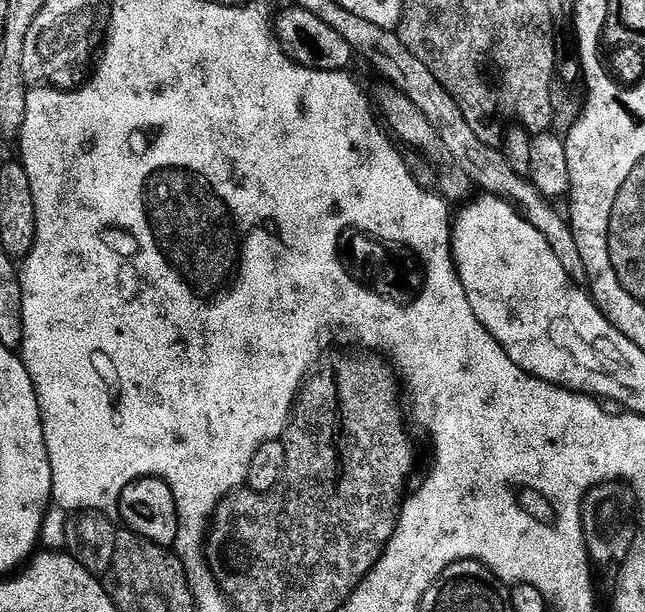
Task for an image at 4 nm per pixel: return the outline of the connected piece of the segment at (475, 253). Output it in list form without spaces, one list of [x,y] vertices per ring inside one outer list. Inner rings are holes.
[[[480,194],[473,204],[468,204],[456,216],[456,225],[450,233],[450,253],[456,268],[459,282],[468,296],[473,314],[487,332],[501,346],[504,353],[529,376],[557,386],[565,383],[571,391],[582,394],[583,385],[579,385],[578,377],[581,369],[575,367],[567,372],[564,364],[581,363],[582,357],[570,342],[558,342],[572,328],[566,324],[567,308],[572,291],[577,285],[573,277],[563,269],[544,235],[536,229],[521,213],[515,204],[509,203],[500,196]]]

